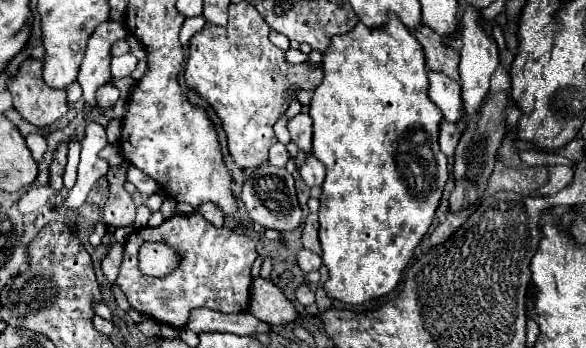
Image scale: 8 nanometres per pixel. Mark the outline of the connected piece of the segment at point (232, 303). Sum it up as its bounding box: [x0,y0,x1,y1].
[116,215,258,327]

